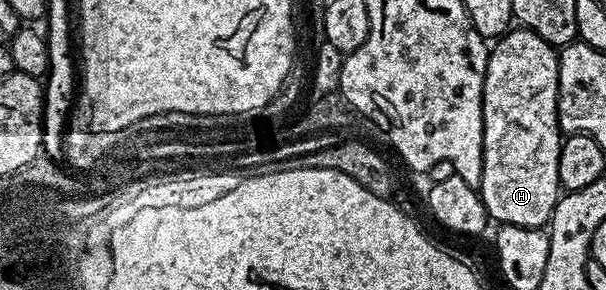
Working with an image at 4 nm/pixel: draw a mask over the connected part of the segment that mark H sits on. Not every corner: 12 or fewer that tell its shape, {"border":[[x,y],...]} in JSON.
{"border":[[491,44],[480,199],[543,228],[562,188],[557,48]]}

